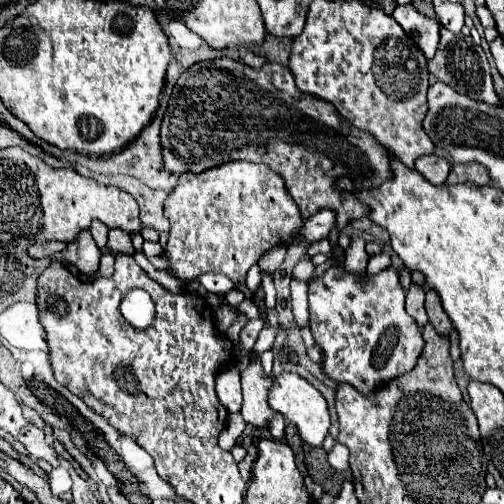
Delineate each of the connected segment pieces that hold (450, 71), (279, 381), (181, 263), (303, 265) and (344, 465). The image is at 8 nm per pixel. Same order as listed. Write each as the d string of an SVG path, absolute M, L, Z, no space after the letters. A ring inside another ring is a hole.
M446 27L440 29L440 43L438 51L432 61L428 61L428 71L438 79L444 81L446 85L454 87L454 91L464 93L472 99L480 99L486 103L498 103L498 95L494 93L492 87L492 77L490 77L490 65L486 61L484 49L472 41L472 37L464 37L462 33L452 33Z
M282 373L280 377L274 379L268 403L270 403L270 407L274 411L282 413L290 423L296 425L300 437L308 445L322 447L322 443L324 443L324 439L328 435L328 429L330 429L330 413L328 413L326 399L322 397L322 393L314 385L310 385L306 379L302 379L296 373Z
M224 163L202 173L182 173L178 185L164 203L164 215L170 221L170 239L164 247L168 267L182 283L192 283L204 273L222 273L236 285L246 285L248 269L272 247L290 245L302 227L302 213L292 201L282 175L256 163Z
M306 257L306 259L302 259L296 267L294 267L294 279L298 279L298 281L310 281L310 277L312 277L312 271L314 271L314 265L310 263L310 259Z
M336 441L336 445L334 445L334 449L328 453L328 457L330 457L330 465L336 469L336 471L346 471L350 465L348 465L348 449L344 447L344 445L340 445L338 441Z

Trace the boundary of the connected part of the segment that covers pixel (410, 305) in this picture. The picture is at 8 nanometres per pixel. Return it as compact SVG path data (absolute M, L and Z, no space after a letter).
M410 285L406 295L406 311L416 321L418 327L424 327L428 323L426 311L424 311L424 291L416 285Z

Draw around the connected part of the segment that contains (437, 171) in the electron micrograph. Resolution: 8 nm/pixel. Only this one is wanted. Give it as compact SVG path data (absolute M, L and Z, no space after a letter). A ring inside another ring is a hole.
M432 153L432 155L424 155L416 161L416 171L420 175L424 175L424 179L428 179L432 185L442 185L448 179L450 163L446 157Z

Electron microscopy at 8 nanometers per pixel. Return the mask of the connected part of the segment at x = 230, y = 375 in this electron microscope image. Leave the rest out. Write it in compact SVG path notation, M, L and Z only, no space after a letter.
M228 367L228 371L220 373L216 381L216 393L220 403L228 409L228 413L240 413L242 407L242 385L240 385L240 371L236 367Z

